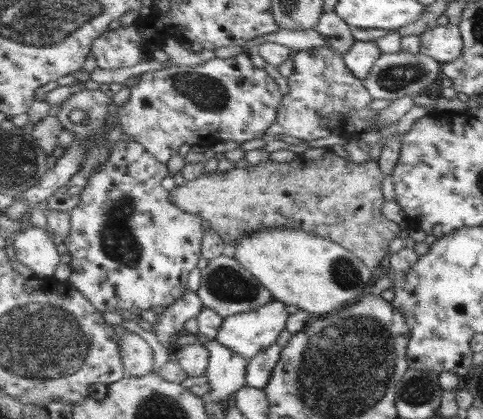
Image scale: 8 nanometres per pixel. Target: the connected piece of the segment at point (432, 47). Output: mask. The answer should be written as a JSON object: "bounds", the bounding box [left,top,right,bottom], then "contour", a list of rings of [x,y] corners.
{"bounds":[421,24,465,64],"contour":[[[459,24],[436,26],[421,35],[421,51],[441,64],[456,61],[462,57],[465,43]]]}

